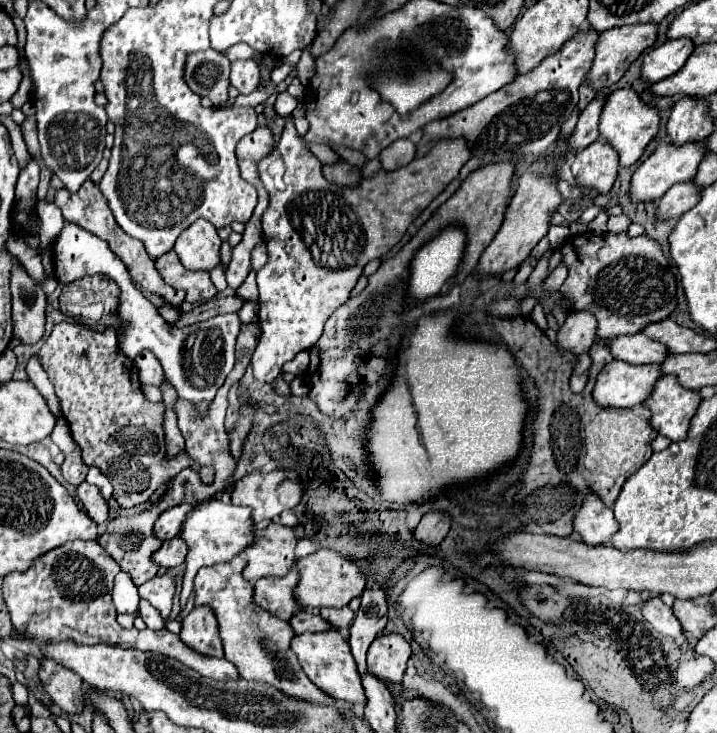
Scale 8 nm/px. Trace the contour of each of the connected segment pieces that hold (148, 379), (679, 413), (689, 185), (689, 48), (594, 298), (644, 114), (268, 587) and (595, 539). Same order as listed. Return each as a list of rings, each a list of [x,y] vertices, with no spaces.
[[[141,351],[135,357],[135,365],[139,369],[139,379],[143,385],[155,385],[161,387],[165,383],[165,375],[163,369],[159,365],[159,361],[155,359],[155,355],[151,351]]]
[[[665,375],[657,381],[655,391],[645,401],[651,409],[651,425],[671,441],[687,437],[689,423],[701,403],[697,391],[685,389],[673,375]]]
[[[693,181],[675,183],[657,203],[657,219],[659,221],[675,221],[685,211],[697,205],[701,199],[701,187],[695,187]]]
[[[683,37],[669,39],[667,43],[653,47],[643,55],[641,75],[653,83],[667,79],[685,65],[685,61],[693,53],[693,49],[695,49],[695,45],[691,43],[691,39],[683,39]]]
[[[603,233],[603,235],[577,235],[571,237],[563,247],[563,263],[569,265],[569,275],[561,285],[559,293],[571,297],[573,311],[589,311],[597,317],[597,337],[615,339],[619,335],[641,333],[643,327],[667,319],[677,307],[677,281],[671,271],[667,257],[661,251],[661,245],[647,235],[629,237],[627,233]]]
[[[617,89],[607,97],[607,103],[605,103],[605,109],[601,115],[601,123],[599,123],[599,131],[601,131],[601,137],[617,149],[621,167],[631,167],[633,163],[639,161],[639,157],[643,155],[649,141],[657,137],[659,111],[655,107],[643,103],[639,93],[635,93],[633,89]]]
[[[289,571],[285,577],[263,577],[255,583],[255,603],[271,615],[289,621],[295,611],[301,611],[295,603],[295,583],[299,583],[299,571]]]
[[[589,495],[583,501],[581,511],[575,515],[575,531],[587,545],[609,543],[611,535],[615,535],[617,529],[619,525],[613,517],[613,511],[607,509],[595,495]]]

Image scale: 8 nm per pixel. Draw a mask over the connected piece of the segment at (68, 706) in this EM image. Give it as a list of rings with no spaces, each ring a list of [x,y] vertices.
[[[41,659],[41,669],[39,669],[39,679],[47,695],[55,705],[59,705],[65,713],[75,715],[81,713],[85,705],[83,697],[83,681],[79,675],[75,675],[71,669],[55,663],[53,659]]]

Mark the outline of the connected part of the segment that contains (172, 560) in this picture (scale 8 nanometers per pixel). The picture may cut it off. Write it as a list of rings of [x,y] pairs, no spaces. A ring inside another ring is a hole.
[[[173,537],[163,541],[161,549],[153,555],[153,561],[161,567],[177,567],[185,561],[187,555],[187,545],[183,543],[181,537]]]

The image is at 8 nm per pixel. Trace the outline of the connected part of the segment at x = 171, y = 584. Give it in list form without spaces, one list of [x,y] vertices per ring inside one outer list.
[[[157,575],[139,587],[139,597],[147,599],[163,619],[169,617],[175,595],[175,579],[171,575]]]

